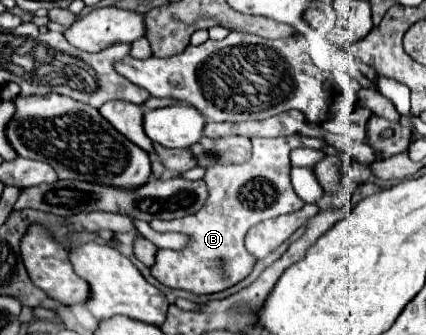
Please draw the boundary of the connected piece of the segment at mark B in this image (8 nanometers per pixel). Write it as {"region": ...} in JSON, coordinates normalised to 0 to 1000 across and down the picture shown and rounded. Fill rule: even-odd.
{"region":[[[674,403],[674,409],[594,409],[594,463],[570,493],[495,493],[481,504],[481,552],[491,588],[481,618],[458,642],[406,654],[406,660],[359,660],[359,684],[369,690],[415,690],[444,701],[444,725],[420,749],[369,749],[364,791],[354,797],[354,821],[401,863],[434,863],[458,881],[495,881],[547,857],[570,839],[594,791],[599,767],[580,755],[570,713],[580,690],[622,660],[631,648],[655,648],[669,636],[702,630],[716,600],[692,576],[678,534],[678,457],[692,439],[735,439],[758,445],[763,421],[711,409],[711,403]]]}

